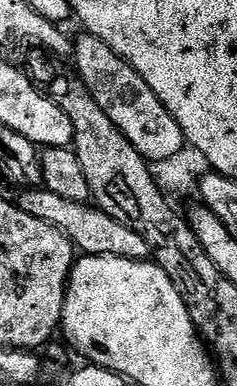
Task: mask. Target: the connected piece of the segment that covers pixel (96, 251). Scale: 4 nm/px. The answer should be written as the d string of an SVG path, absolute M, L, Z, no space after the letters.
M45 189L23 190L17 196L16 202L24 213L39 221L48 221L48 225L56 225L56 229L65 233L82 255L111 255L143 261L151 258L144 237L139 237L135 231L128 229L128 225L120 225L120 221L108 217L108 213L101 211L97 205L64 201L64 197L56 197L56 193Z

